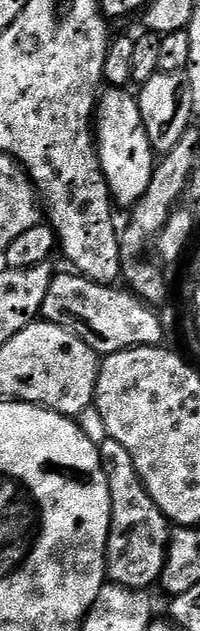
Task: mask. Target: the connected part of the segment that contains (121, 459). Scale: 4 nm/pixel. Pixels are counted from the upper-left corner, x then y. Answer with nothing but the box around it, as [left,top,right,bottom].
[98,439,170,592]

